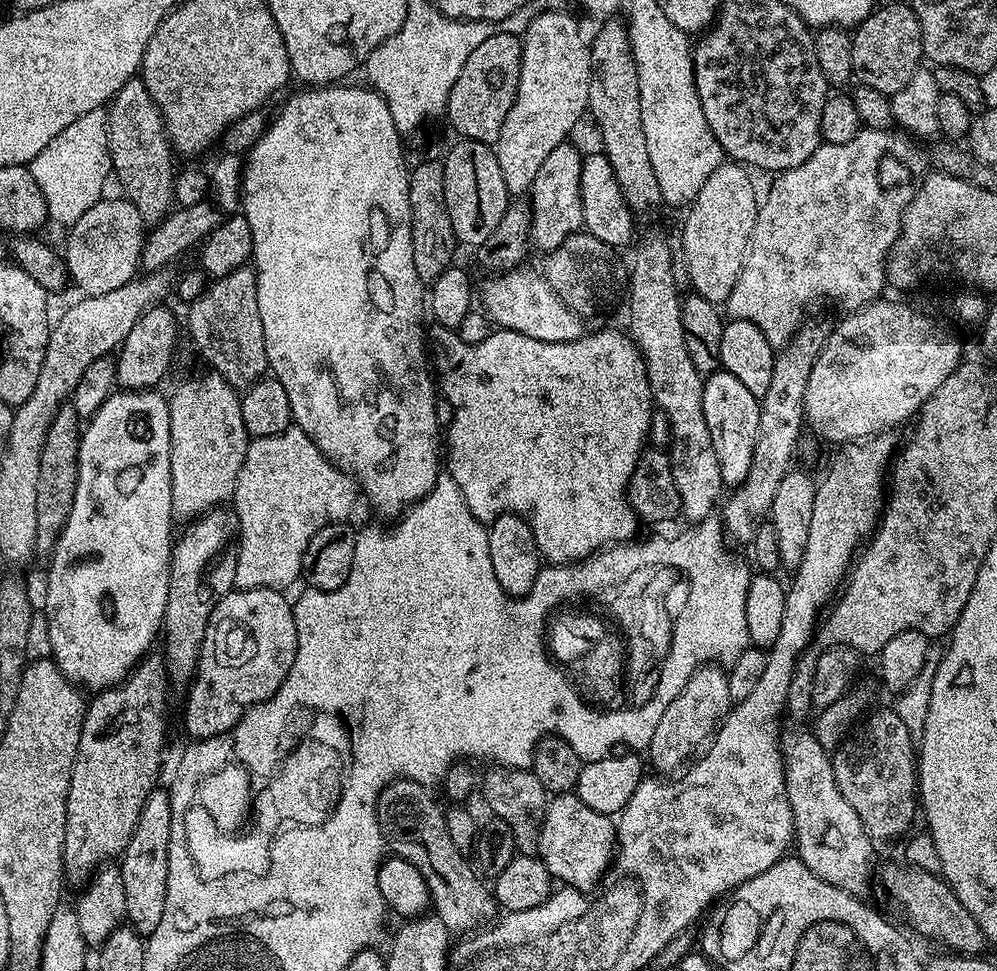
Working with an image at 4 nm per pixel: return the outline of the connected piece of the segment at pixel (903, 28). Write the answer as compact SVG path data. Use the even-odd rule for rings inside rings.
M907 3L888 4L885 8L883 6L877 7L862 23L855 25L851 39L855 79L861 85L878 90L889 98L903 90L914 78L914 74L921 71L920 60L925 59L922 30L914 10Z

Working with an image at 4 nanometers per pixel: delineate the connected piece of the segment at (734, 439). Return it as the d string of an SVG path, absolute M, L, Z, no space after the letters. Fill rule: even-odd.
M717 370L705 379L702 390L702 414L706 414L706 426L710 426L710 438L714 442L714 454L718 454L718 466L722 470L725 485L741 484L750 474L750 458L754 458L754 442L758 438L760 402L750 394L734 374Z

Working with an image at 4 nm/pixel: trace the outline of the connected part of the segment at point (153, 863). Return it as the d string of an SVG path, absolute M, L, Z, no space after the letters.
M153 790L142 806L138 826L134 826L134 834L118 860L122 886L126 886L126 920L130 927L144 938L158 930L158 922L162 922L162 914L166 911L171 821L171 795L167 791Z

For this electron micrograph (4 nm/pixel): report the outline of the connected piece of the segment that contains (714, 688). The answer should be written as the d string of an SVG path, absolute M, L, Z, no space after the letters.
M712 662L699 668L690 682L682 686L682 694L678 694L678 698L666 706L658 726L654 726L654 738L650 738L650 746L646 749L647 763L651 767L653 764L660 774L672 774L683 769L693 759L692 751L696 747L699 749L719 728L720 721L728 715L733 703L727 671Z

